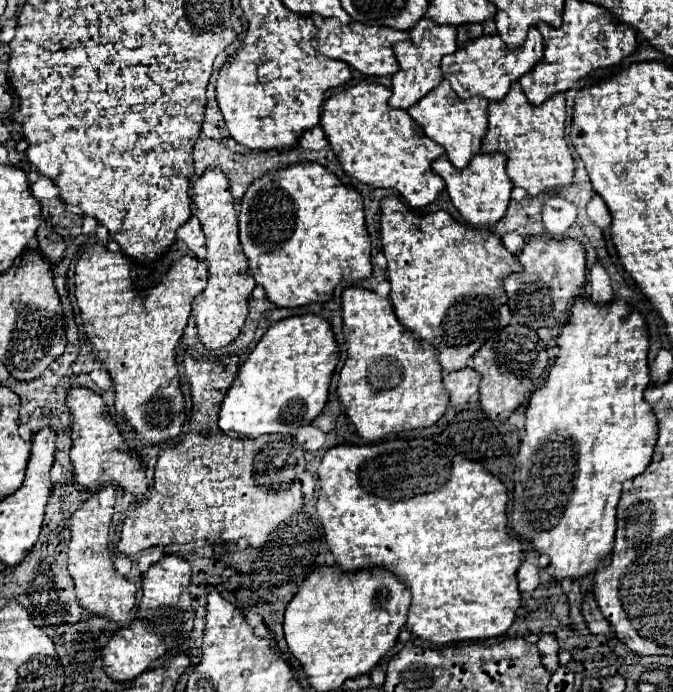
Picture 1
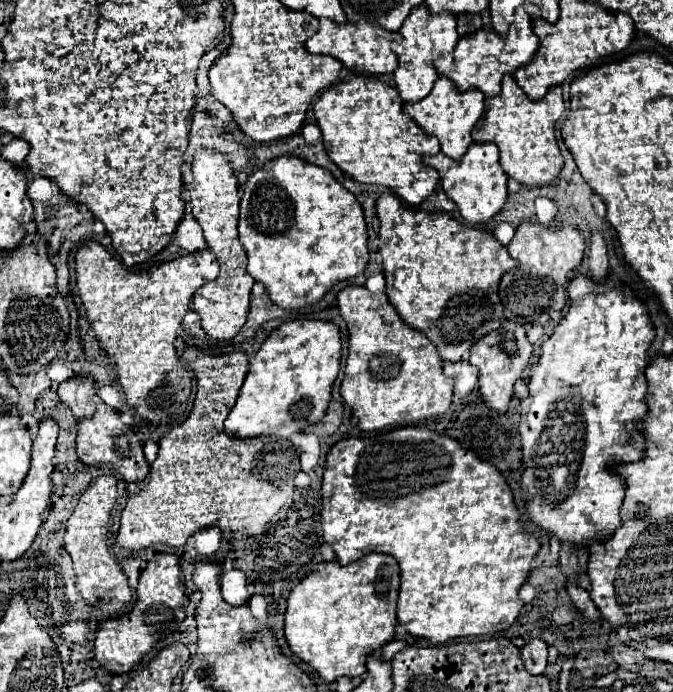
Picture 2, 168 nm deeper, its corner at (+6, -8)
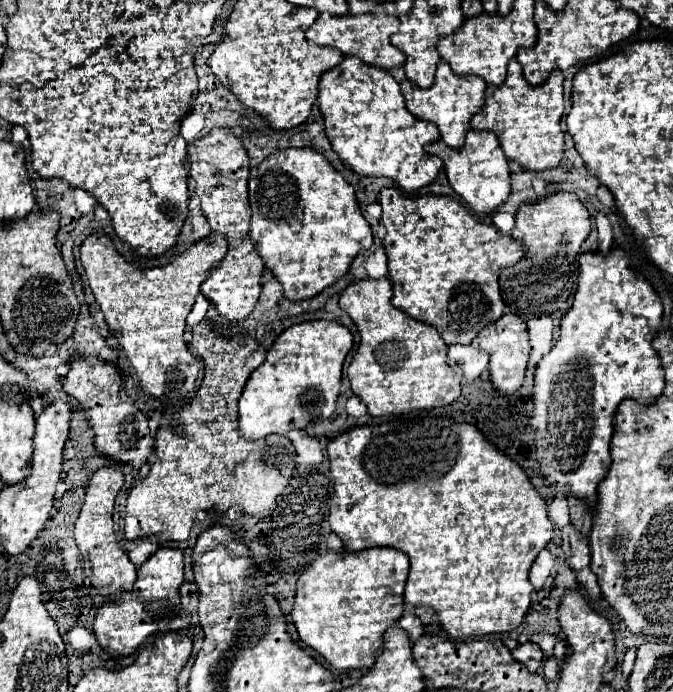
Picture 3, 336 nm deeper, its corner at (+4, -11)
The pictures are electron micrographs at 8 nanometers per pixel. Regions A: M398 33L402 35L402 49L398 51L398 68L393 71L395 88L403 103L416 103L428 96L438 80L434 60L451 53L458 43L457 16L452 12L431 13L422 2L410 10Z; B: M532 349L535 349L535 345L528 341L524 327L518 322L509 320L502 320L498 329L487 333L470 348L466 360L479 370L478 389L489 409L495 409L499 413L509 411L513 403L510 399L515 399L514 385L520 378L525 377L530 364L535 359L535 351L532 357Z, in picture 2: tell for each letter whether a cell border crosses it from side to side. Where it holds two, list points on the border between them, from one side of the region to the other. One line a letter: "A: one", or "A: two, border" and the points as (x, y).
A: one
B: one

